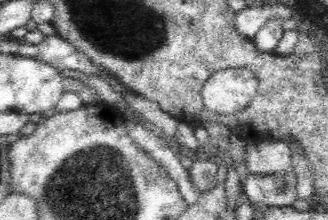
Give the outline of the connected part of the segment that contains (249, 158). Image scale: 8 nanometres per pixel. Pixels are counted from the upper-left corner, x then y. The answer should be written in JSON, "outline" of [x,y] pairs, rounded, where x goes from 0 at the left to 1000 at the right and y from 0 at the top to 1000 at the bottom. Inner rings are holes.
{"outline":[[[835,627],[753,641],[747,732],[765,791],[869,782],[890,764],[887,668],[863,636]]]}

